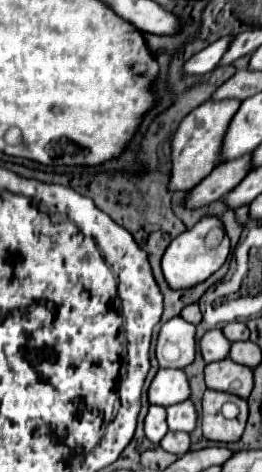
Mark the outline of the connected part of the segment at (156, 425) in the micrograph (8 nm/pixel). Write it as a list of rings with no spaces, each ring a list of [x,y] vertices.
[[[151,405],[149,413],[145,417],[145,435],[149,441],[159,443],[167,435],[167,411],[159,405]]]

